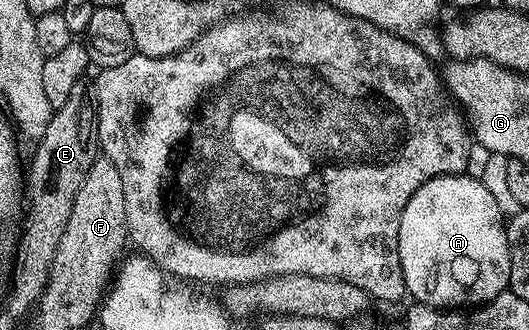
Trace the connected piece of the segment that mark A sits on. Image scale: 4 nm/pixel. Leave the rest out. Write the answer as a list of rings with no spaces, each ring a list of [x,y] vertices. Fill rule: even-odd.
[[[463,174],[434,178],[413,192],[409,204],[405,204],[405,212],[401,212],[399,255],[408,295],[425,306],[478,308],[508,289],[511,281],[505,216],[497,208],[497,200],[493,200],[493,195],[482,180]]]

